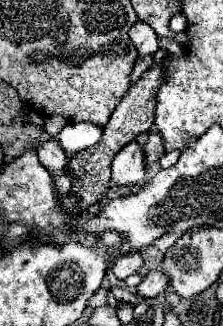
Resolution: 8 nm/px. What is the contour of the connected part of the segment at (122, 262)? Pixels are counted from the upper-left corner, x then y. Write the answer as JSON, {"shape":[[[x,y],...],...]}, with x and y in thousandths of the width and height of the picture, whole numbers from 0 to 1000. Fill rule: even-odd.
{"shape":[[[574,776],[574,782],[547,782],[520,794],[502,831],[529,856],[565,856],[565,850],[619,837],[637,825],[637,813],[646,813],[646,794],[628,776]]]}

